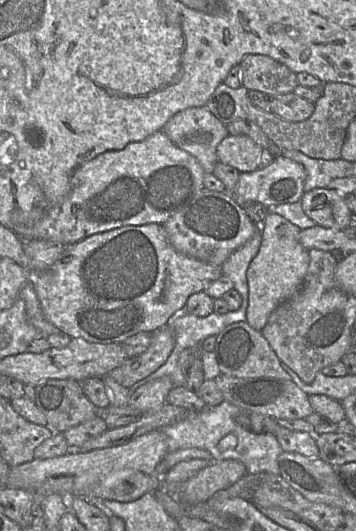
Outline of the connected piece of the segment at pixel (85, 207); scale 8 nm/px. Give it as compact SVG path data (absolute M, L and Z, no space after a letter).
M155 132L144 140L129 143L122 150L106 151L79 166L71 176L70 191L65 199L32 227L32 239L71 245L88 236L123 226L162 225L204 189L204 175L194 156L176 146L164 132Z

